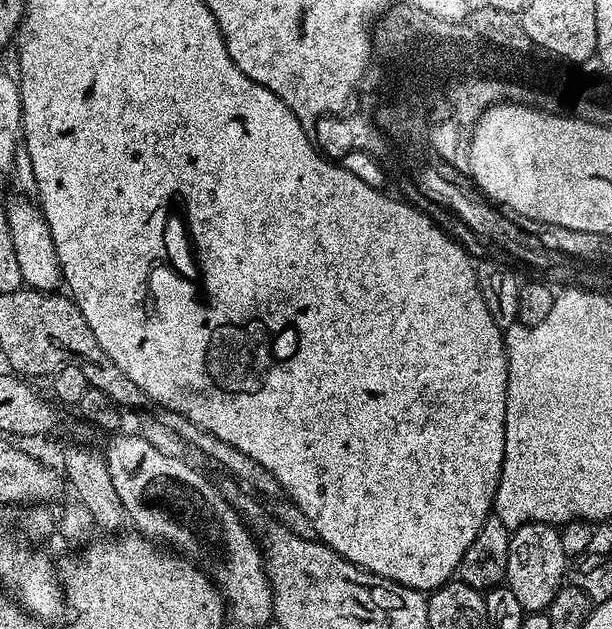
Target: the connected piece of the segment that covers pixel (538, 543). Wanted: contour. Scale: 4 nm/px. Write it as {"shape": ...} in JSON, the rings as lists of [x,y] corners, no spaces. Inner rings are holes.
{"shape":[[[531,521],[511,530],[510,555],[506,563],[506,584],[525,613],[539,613],[547,610],[549,603],[558,595],[566,583],[570,569],[570,558],[562,551],[560,529],[541,521]]]}

